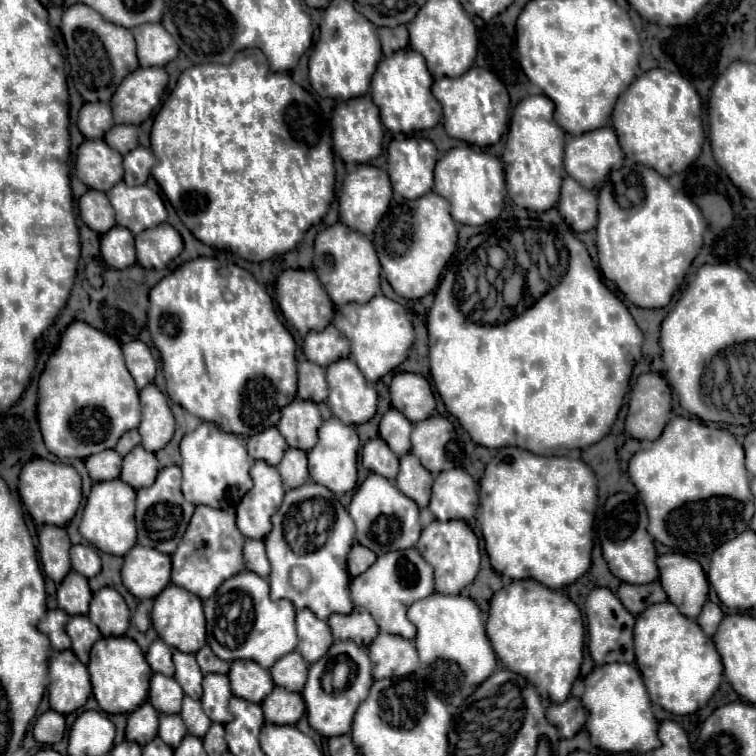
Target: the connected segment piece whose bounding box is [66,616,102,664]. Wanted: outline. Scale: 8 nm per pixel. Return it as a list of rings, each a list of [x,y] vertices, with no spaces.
[[[72,616],[66,626],[66,632],[72,638],[72,652],[82,664],[88,664],[90,648],[102,636],[98,628],[88,620],[88,616]]]

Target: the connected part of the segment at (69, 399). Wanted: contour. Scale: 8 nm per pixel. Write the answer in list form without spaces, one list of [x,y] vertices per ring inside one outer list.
[[[74,322],[66,328],[58,350],[50,356],[38,382],[38,424],[44,436],[44,444],[54,456],[82,460],[102,450],[114,448],[124,432],[138,428],[138,388],[134,388],[134,380],[130,380],[130,372],[126,372],[122,348],[114,338],[98,332],[96,328],[90,328],[86,322]]]

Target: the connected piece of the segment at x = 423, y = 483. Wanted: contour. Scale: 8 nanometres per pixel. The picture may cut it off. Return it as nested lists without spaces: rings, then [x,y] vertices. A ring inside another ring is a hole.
[[[406,454],[400,458],[400,472],[396,478],[398,490],[412,498],[420,508],[426,508],[430,502],[430,490],[432,490],[432,474],[418,464],[418,458],[414,454]]]

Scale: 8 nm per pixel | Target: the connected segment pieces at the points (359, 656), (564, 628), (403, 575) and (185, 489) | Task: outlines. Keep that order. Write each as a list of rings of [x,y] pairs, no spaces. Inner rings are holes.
[[[334,642],[334,646],[330,648],[330,652],[326,656],[322,656],[318,662],[310,664],[308,682],[302,690],[310,726],[324,736],[348,734],[352,728],[352,716],[354,716],[358,704],[366,698],[366,692],[370,690],[372,682],[374,682],[372,680],[372,664],[370,664],[368,652],[364,648],[358,648],[354,642],[350,644],[350,650],[348,650],[348,642]],[[338,656],[340,656],[340,660],[350,660],[350,676],[348,676],[350,684],[342,690],[336,690],[332,686],[332,668],[338,662]]]
[[[512,582],[510,586],[504,586],[500,592],[494,594],[490,600],[490,610],[488,610],[488,622],[486,622],[486,634],[490,636],[492,648],[498,654],[498,658],[504,662],[504,666],[526,680],[530,680],[546,702],[560,704],[570,696],[570,688],[574,680],[580,674],[582,666],[582,648],[584,648],[584,622],[578,606],[564,596],[558,590],[546,588],[538,582]]]
[[[406,548],[402,552],[386,552],[362,574],[352,578],[350,596],[356,606],[366,608],[374,620],[378,620],[380,632],[398,634],[412,640],[416,636],[416,626],[406,618],[406,610],[420,598],[434,592],[434,570],[416,548]]]
[[[202,422],[194,432],[186,434],[180,444],[182,454],[182,494],[186,500],[190,500],[194,506],[204,504],[212,508],[230,508],[236,506],[242,496],[252,488],[250,468],[254,460],[250,460],[244,438],[230,436],[220,432],[214,424]]]

